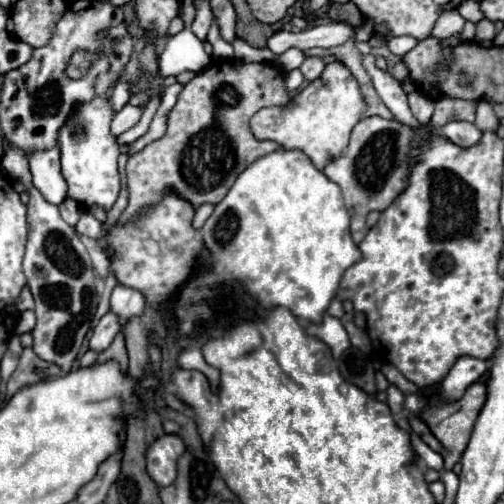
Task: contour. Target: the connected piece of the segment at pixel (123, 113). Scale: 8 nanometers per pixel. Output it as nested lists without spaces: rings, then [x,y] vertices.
[[[125,105],[125,107],[115,115],[115,119],[113,119],[113,123],[111,123],[111,133],[113,133],[113,135],[121,135],[121,133],[125,133],[127,129],[135,127],[135,125],[139,123],[141,115],[143,115],[143,107]]]

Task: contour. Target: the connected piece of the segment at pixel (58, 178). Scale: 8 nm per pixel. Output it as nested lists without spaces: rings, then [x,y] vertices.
[[[59,147],[29,153],[29,167],[33,175],[33,185],[41,191],[41,195],[49,203],[61,205],[67,197],[67,183],[61,175]]]

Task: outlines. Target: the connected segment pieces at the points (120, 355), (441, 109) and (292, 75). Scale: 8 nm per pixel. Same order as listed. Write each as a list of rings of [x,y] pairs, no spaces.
[[[119,333],[115,337],[115,341],[109,345],[109,349],[101,351],[97,361],[107,361],[107,359],[117,359],[121,363],[121,369],[127,371],[127,351],[125,351],[125,339],[123,339],[123,333]]]
[[[443,97],[435,103],[435,113],[431,117],[431,125],[443,127],[449,121],[475,121],[475,107],[477,103],[461,101],[461,99],[449,99]]]
[[[293,69],[293,71],[289,71],[289,73],[285,75],[285,83],[287,83],[287,89],[289,89],[289,91],[299,89],[303,81],[305,81],[305,77],[303,77],[303,73],[299,73],[299,69]]]

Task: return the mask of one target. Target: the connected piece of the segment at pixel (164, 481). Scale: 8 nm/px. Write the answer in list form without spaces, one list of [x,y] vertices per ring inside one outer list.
[[[163,435],[147,449],[147,473],[159,487],[171,485],[177,477],[177,461],[185,453],[185,441],[179,435]]]

